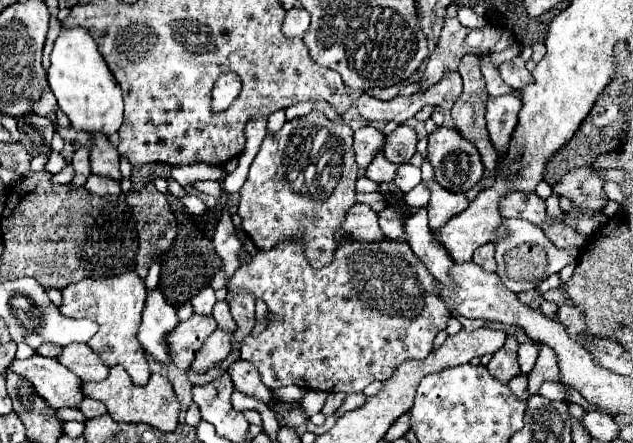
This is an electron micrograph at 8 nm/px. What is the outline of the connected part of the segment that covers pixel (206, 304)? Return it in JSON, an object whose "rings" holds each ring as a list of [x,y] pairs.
{"rings":[[[205,287],[199,295],[195,295],[191,299],[193,303],[193,311],[195,313],[203,313],[203,315],[211,315],[211,309],[215,305],[215,291],[211,287]]]}

